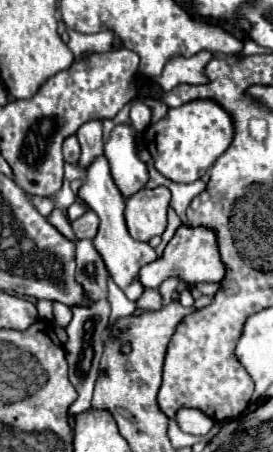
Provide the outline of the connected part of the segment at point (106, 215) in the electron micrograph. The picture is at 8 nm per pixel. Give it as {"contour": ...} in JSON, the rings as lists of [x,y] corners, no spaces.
{"contour":[[[104,156],[96,158],[96,160],[92,162],[92,166],[88,168],[88,172],[86,172],[86,182],[84,182],[84,186],[80,188],[78,196],[80,196],[80,198],[98,214],[98,218],[100,218],[100,230],[98,230],[98,234],[96,234],[96,238],[94,238],[94,246],[96,246],[98,254],[102,256],[102,260],[104,260],[104,264],[106,264],[110,276],[112,276],[112,280],[122,288],[122,292],[126,294],[128,300],[132,300],[132,302],[138,300],[140,294],[144,292],[144,288],[142,288],[142,284],[140,284],[140,280],[138,280],[138,270],[140,270],[140,266],[154,262],[158,256],[156,256],[156,252],[154,252],[154,248],[152,248],[150,244],[138,242],[138,240],[134,240],[134,238],[128,234],[126,220],[124,220],[124,206],[126,206],[126,204],[124,204],[122,194],[118,194],[118,188],[114,186],[114,180],[110,178],[110,166],[108,166],[108,162],[106,162]]]}

